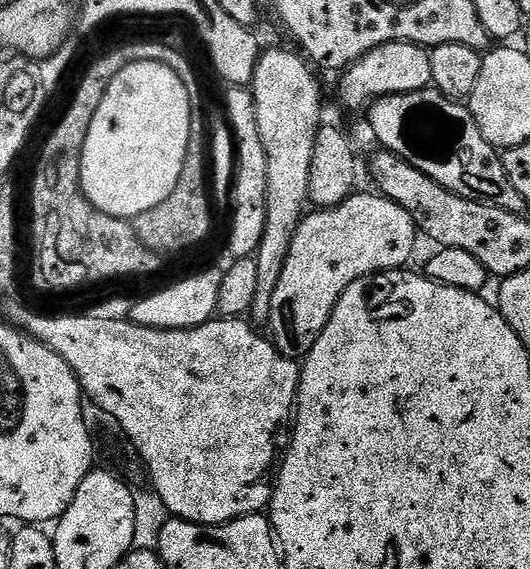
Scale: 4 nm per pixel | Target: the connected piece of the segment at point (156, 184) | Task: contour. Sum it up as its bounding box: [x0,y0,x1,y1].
[79,62,194,220]

